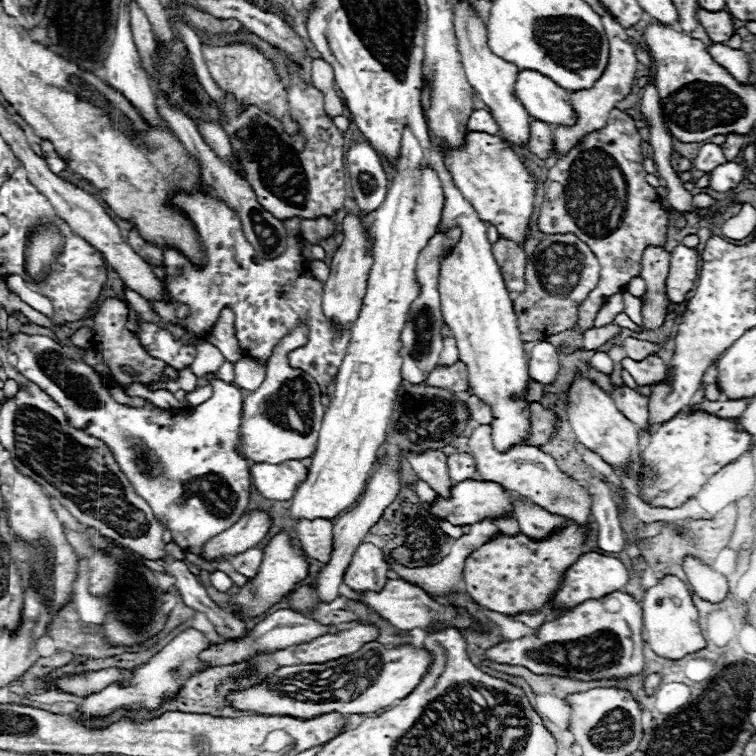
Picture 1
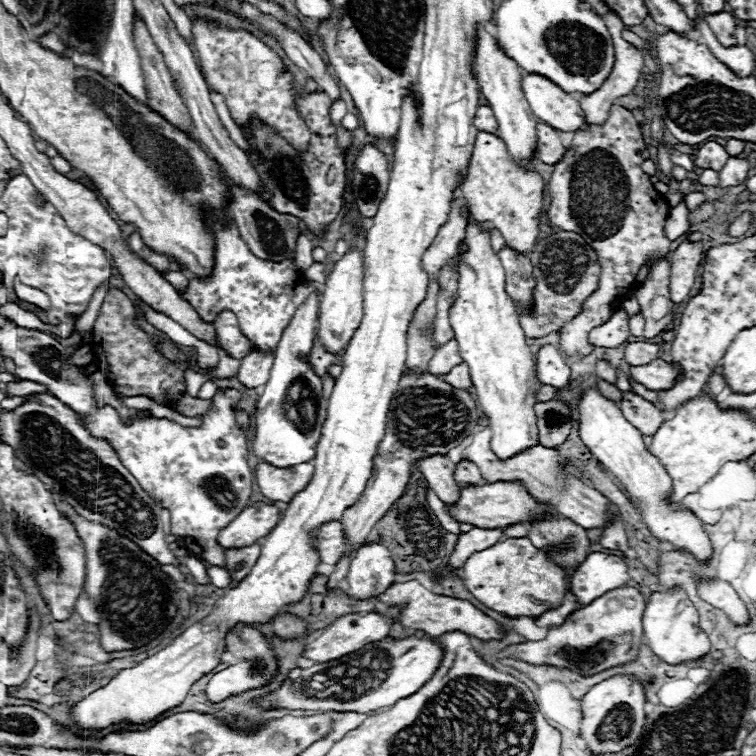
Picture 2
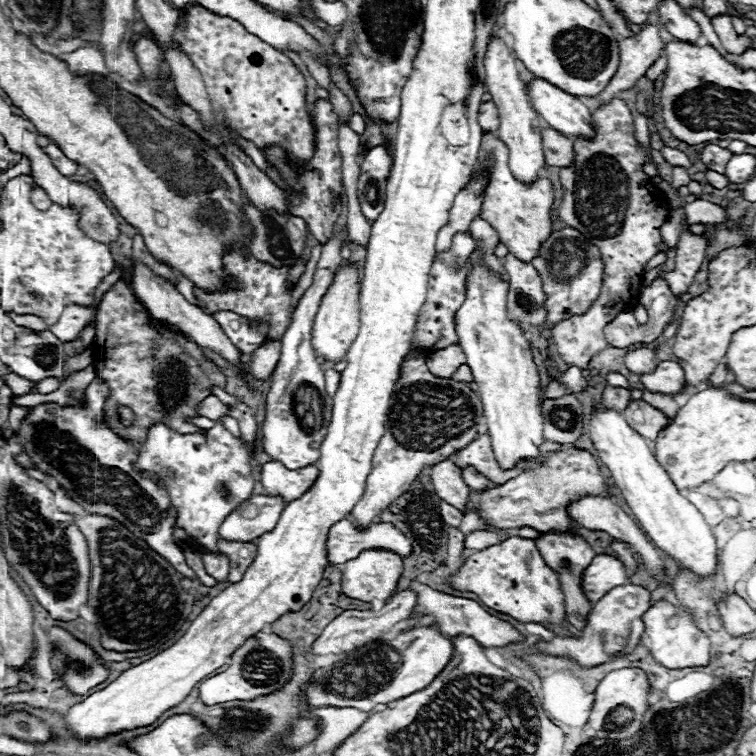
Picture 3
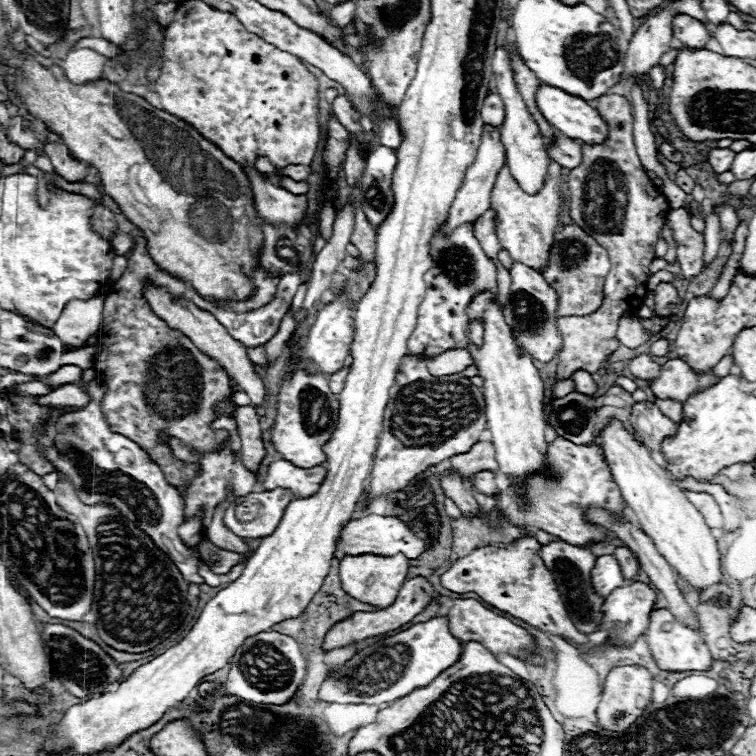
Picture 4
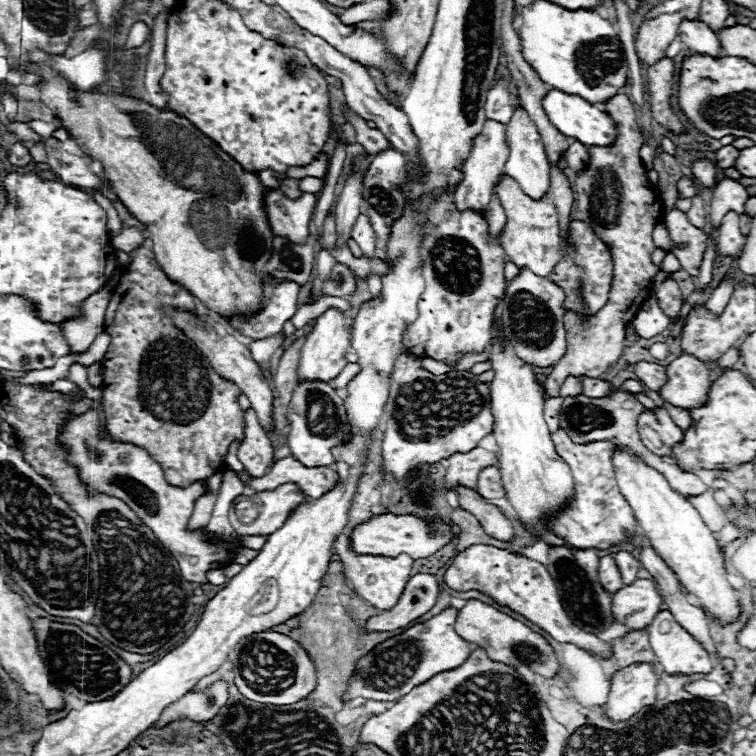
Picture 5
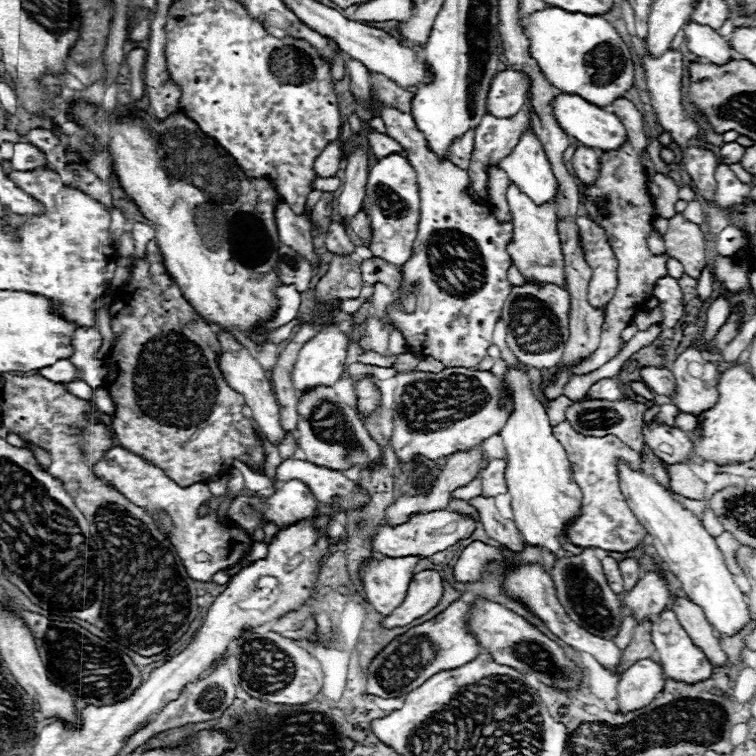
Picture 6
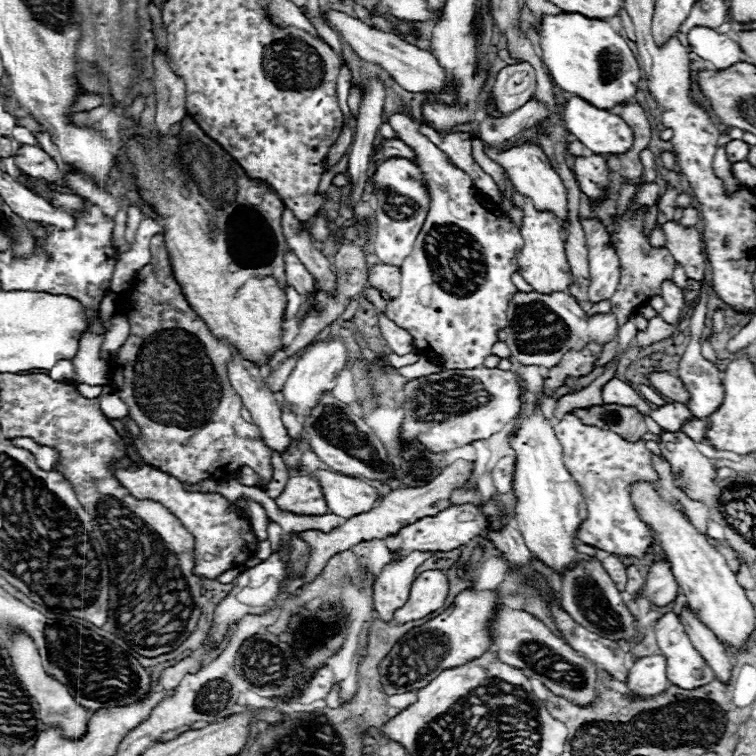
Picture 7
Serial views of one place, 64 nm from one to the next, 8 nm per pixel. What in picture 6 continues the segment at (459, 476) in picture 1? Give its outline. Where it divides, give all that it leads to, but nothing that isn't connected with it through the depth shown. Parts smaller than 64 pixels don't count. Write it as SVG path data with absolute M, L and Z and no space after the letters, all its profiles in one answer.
M506 458L494 460L488 464L486 470L482 470L482 488L484 496L498 496L506 494Z

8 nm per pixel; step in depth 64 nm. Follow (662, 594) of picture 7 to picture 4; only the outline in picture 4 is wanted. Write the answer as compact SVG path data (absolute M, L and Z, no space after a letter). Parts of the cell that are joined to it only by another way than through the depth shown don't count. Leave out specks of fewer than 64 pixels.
M632 582L616 588L604 600L604 620L600 630L616 628L612 640L632 644L636 636L646 632L654 604L656 592L650 588L650 584Z

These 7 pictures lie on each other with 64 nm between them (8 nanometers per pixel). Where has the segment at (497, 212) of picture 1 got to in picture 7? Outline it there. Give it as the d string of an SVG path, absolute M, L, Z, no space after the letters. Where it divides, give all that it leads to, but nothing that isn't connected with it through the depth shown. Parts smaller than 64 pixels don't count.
M516 194L514 202L516 202L516 206L524 208L524 220L522 220L522 228L520 228L520 234L524 238L524 248L518 252L518 264L520 264L522 278L540 294L550 294L556 290L568 292L568 288L574 280L570 274L570 264L566 258L562 234L560 234L560 228L562 228L560 222L550 212L536 212L532 202L522 194Z

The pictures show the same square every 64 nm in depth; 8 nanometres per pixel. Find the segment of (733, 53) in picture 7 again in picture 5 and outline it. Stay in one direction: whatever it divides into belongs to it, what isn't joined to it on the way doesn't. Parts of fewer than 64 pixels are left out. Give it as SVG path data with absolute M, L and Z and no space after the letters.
M684 20L678 28L680 38L684 42L684 46L688 50L692 50L694 54L708 54L714 58L722 58L722 44L718 40L718 36L704 24L698 20Z

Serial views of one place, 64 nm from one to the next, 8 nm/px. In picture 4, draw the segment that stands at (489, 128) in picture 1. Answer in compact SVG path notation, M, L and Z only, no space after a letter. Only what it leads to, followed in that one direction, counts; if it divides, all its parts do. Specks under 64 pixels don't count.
M496 92L488 94L482 106L482 120L490 126L502 126L504 118L506 118L506 110L504 110L502 98Z

